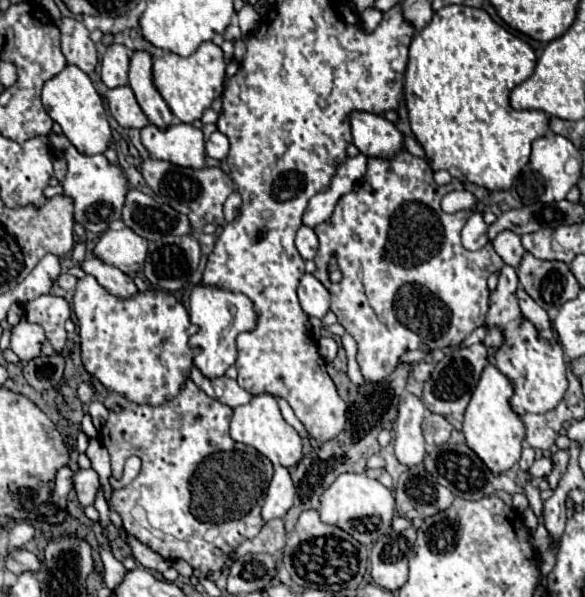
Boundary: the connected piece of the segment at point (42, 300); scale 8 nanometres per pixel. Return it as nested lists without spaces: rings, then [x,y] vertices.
[[[39,296],[25,304],[25,318],[29,322],[39,324],[45,330],[47,340],[55,348],[55,352],[63,352],[67,344],[65,320],[71,316],[71,306],[65,298],[57,296]]]

